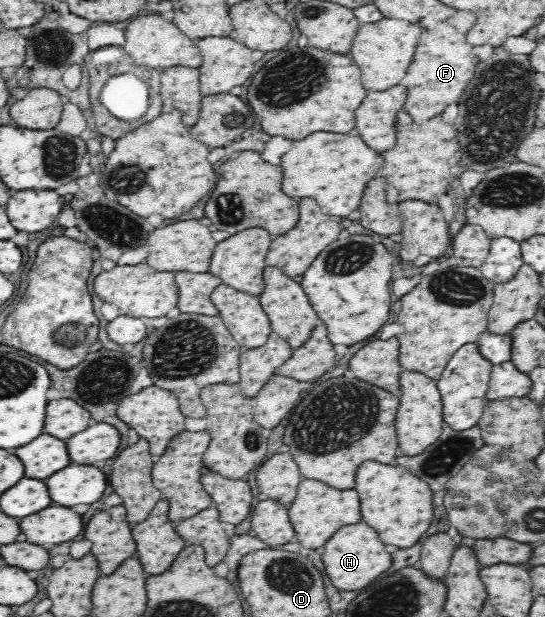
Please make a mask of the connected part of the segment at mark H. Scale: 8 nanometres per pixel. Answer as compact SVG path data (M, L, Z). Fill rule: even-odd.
M366 523L346 525L338 529L332 535L332 539L324 545L322 561L324 561L326 573L332 579L334 587L342 591L354 591L354 589L362 589L370 585L376 577L380 577L392 565L392 557L386 551L384 543L378 539L378 533L372 527L368 527Z

